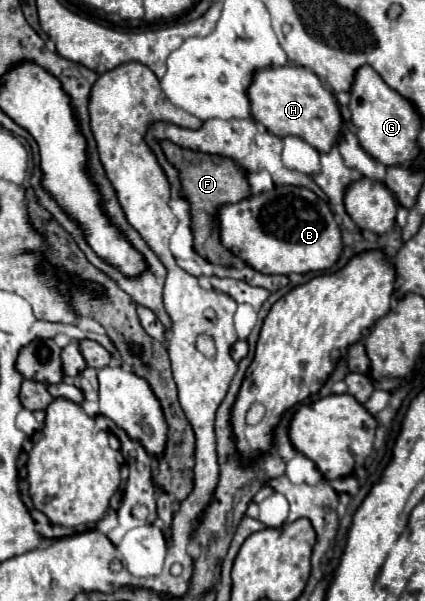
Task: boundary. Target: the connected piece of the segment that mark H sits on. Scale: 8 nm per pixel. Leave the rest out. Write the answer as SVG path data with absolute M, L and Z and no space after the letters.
M282 66L282 68L264 68L254 74L254 80L248 90L252 116L256 122L264 124L266 130L284 138L298 136L314 146L318 152L328 152L338 144L342 134L342 114L334 94L324 88L320 78L302 66Z

